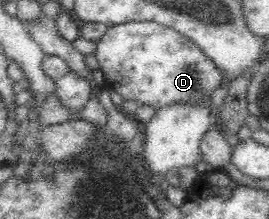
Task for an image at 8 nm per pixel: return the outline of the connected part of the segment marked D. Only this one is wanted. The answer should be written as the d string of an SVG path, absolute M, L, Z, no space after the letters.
M128 21L119 25L108 26L106 33L95 42L95 56L98 69L104 75L104 84L124 100L133 100L137 106L151 106L155 111L173 104L189 104L212 108L212 93L223 82L227 81L222 70L207 57L191 39L166 25L154 21Z

